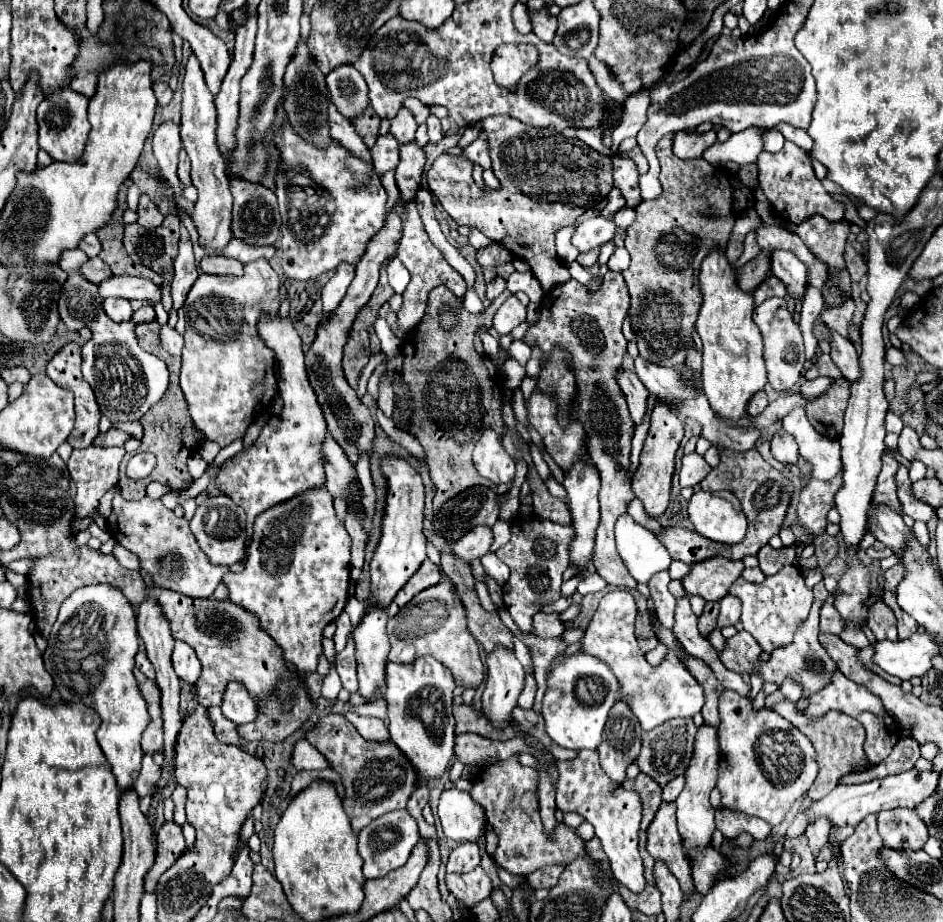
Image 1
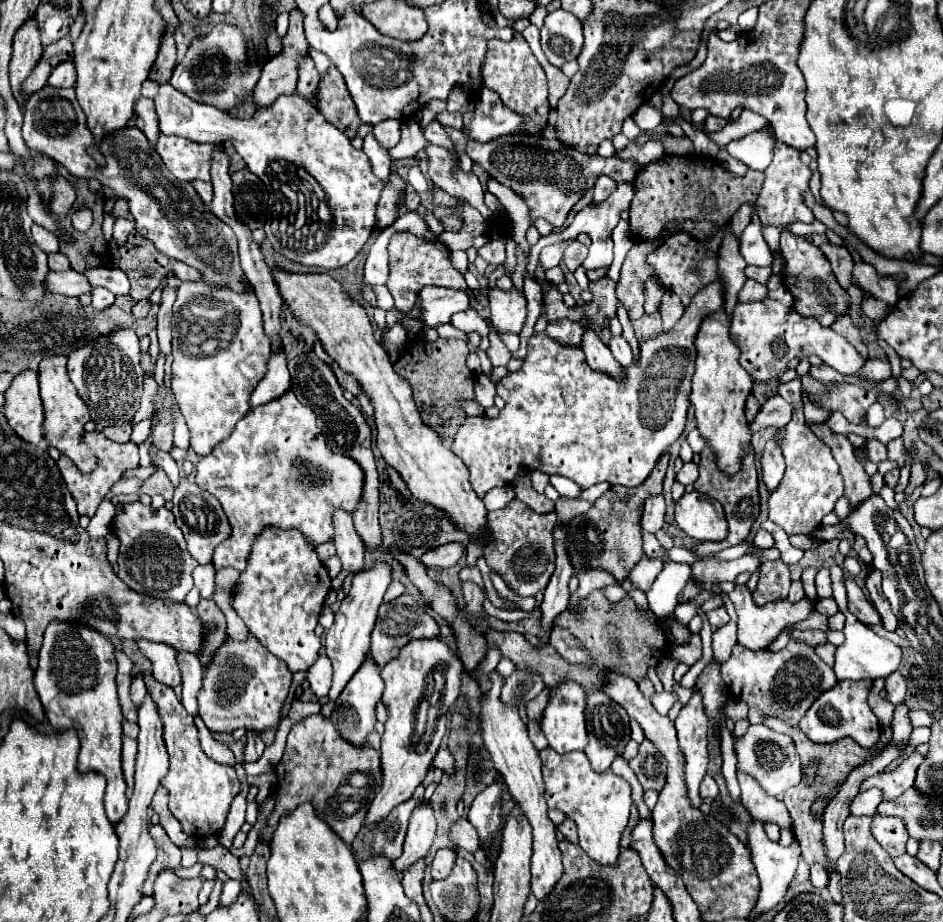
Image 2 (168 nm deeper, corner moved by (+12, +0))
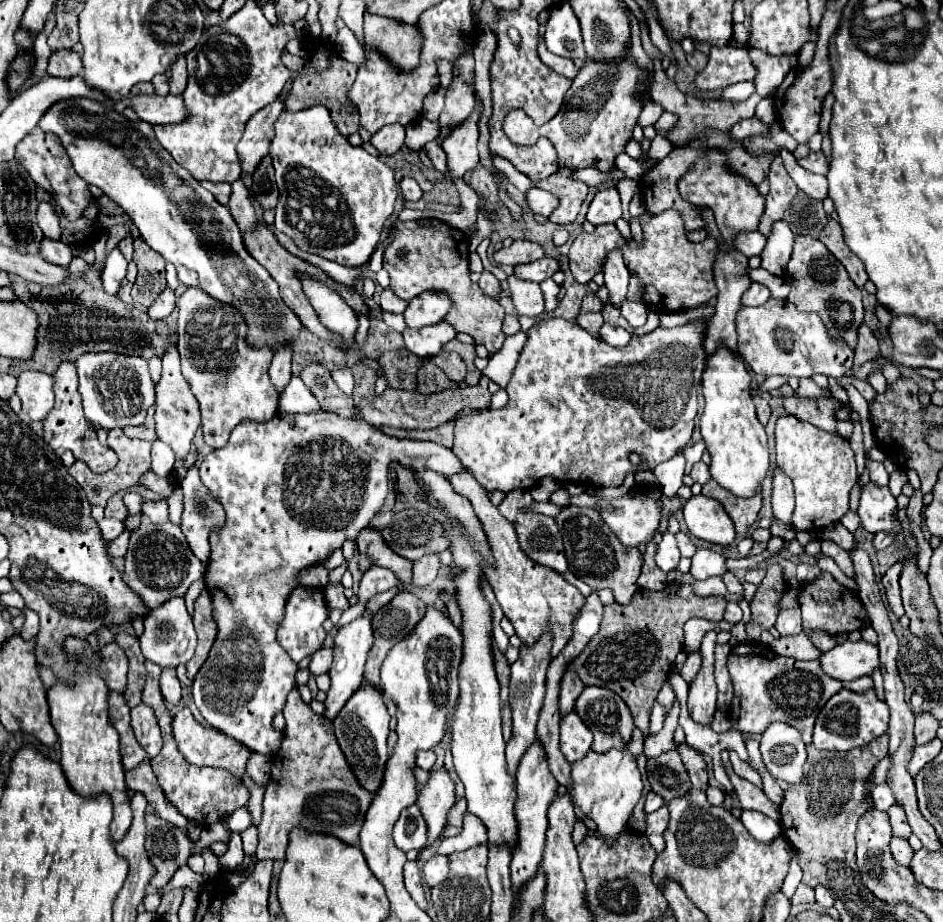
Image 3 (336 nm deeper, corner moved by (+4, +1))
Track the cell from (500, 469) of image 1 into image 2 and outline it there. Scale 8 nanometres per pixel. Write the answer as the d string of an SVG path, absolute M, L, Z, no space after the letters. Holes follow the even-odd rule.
M719 281L701 289L685 307L683 317L673 329L649 337L639 343L639 361L631 369L623 369L623 381L589 369L581 347L563 345L545 333L533 333L527 343L527 357L519 371L509 371L499 383L497 393L505 399L505 407L495 419L465 417L459 425L451 451L463 459L471 473L473 491L483 497L493 487L513 483L519 471L541 471L573 479L581 489L607 481L611 485L637 487L653 471L659 457L679 439L685 429L691 377L695 371L695 335L701 319L723 307L723 285Z

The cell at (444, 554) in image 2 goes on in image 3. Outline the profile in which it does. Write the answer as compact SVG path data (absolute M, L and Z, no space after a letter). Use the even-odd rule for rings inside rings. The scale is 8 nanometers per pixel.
M427 554L413 564L413 586L427 586L439 572L439 554Z

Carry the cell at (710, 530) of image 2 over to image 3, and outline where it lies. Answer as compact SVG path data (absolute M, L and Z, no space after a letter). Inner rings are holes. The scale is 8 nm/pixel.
M691 496L683 506L683 516L689 532L713 544L727 546L735 538L735 528L721 502L707 496Z

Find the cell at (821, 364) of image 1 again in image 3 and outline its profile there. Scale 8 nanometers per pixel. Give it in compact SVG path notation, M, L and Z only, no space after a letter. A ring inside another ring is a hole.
M785 416L777 420L775 426L775 448L777 466L795 484L795 510L791 526L795 530L823 530L833 522L839 522L849 508L849 492L857 482L857 466L849 442L841 436L831 436L795 416Z

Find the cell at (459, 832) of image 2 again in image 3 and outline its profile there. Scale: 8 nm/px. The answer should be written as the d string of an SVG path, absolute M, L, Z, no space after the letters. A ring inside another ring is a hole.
M459 798L455 802L455 806L451 808L451 814L447 818L447 828L443 830L445 836L457 836L461 830L463 830L463 814L465 814L465 800Z

